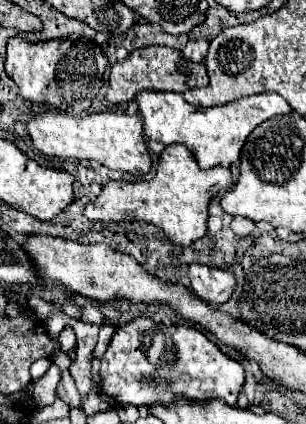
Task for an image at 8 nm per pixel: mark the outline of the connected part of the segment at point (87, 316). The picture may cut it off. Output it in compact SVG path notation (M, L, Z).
M85 304L85 306L81 306L81 314L79 314L79 318L83 320L83 322L95 322L95 324L103 324L103 316L101 316L101 312L97 312L97 308L93 308L91 304Z

